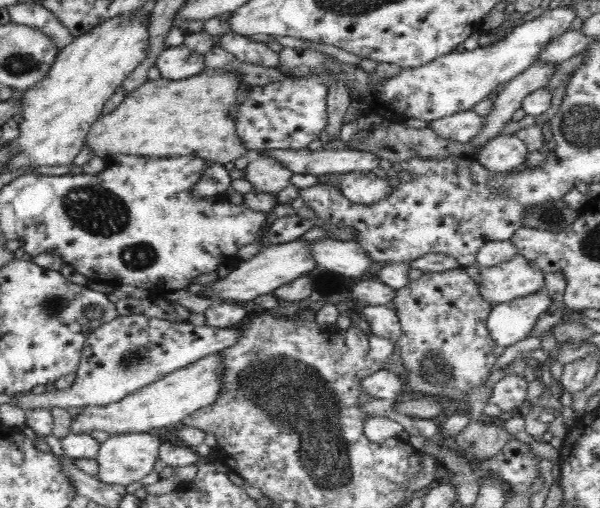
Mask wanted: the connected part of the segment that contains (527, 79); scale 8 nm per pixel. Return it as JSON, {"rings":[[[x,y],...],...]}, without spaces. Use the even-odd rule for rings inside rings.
{"rings":[[[535,62],[527,70],[512,78],[493,102],[493,110],[485,116],[483,130],[468,143],[475,149],[485,147],[493,138],[503,133],[512,116],[522,108],[522,100],[531,92],[546,86],[557,64]]]}

